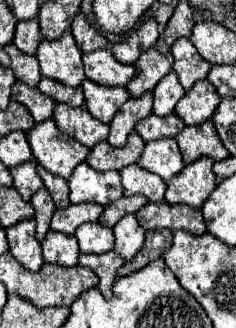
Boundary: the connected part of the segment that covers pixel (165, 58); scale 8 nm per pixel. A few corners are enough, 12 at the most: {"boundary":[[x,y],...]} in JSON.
{"boundary":[[147,49],[127,83],[131,97],[153,91],[173,55]]}

